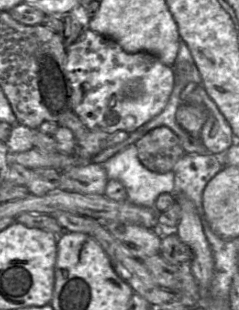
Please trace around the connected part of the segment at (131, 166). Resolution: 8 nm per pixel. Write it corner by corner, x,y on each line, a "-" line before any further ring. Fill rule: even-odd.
135,143
101,164
109,180
123,184
127,200
138,206
154,207
157,197
173,193
173,170
156,173
145,168
138,159

